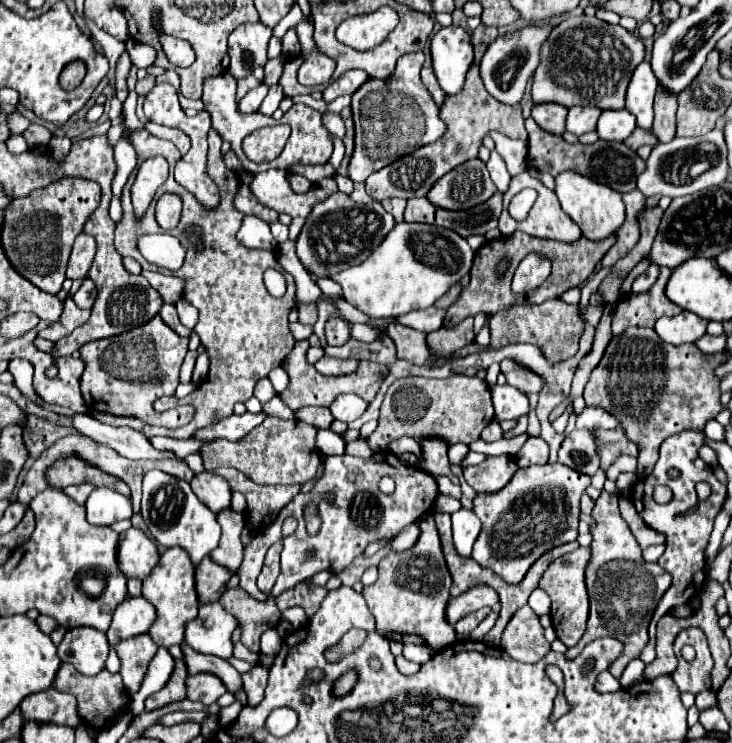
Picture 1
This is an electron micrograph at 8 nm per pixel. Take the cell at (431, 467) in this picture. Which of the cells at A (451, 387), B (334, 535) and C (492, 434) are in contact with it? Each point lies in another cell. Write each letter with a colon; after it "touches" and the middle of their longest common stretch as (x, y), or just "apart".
A: touches (435, 437)
B: touches (427, 473)
C: apart

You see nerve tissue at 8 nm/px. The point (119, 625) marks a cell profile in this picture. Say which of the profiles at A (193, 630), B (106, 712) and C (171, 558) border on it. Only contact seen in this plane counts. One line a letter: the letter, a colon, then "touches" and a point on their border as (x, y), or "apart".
A: apart
B: touches (110, 671)
C: touches (155, 611)

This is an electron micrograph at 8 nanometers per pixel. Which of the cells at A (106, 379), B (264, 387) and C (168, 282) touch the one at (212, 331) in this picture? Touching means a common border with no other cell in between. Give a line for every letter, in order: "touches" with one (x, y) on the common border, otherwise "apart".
A: touches (122, 415)
B: touches (256, 383)
C: touches (184, 282)

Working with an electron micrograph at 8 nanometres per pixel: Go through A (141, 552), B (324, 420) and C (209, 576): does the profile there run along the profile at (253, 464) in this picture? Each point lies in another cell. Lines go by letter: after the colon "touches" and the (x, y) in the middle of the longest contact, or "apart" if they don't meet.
A: apart
B: touches (306, 422)
C: apart

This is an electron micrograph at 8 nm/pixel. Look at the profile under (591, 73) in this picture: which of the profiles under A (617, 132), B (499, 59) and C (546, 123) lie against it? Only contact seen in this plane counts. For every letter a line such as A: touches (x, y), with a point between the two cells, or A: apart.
A: touches (613, 109)
B: touches (539, 51)
C: touches (552, 102)

